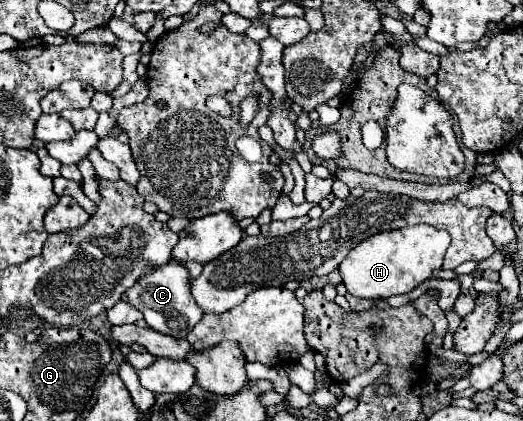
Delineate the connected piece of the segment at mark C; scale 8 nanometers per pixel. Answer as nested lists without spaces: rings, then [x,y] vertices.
[[[169,260],[169,264],[165,264],[163,268],[151,268],[151,272],[143,274],[137,284],[127,290],[127,300],[131,306],[143,312],[149,328],[177,338],[185,338],[191,328],[203,318],[203,310],[195,304],[195,298],[191,296],[189,270],[185,268],[185,264],[179,264],[175,260]]]

